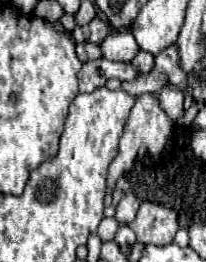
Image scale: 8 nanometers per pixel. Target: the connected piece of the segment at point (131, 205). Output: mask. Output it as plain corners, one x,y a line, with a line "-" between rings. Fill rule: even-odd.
126,192
126,196
116,206
116,216
114,218
118,222
122,222
122,224
130,224
136,218
138,206
140,206
140,200
136,198
136,194
134,192

